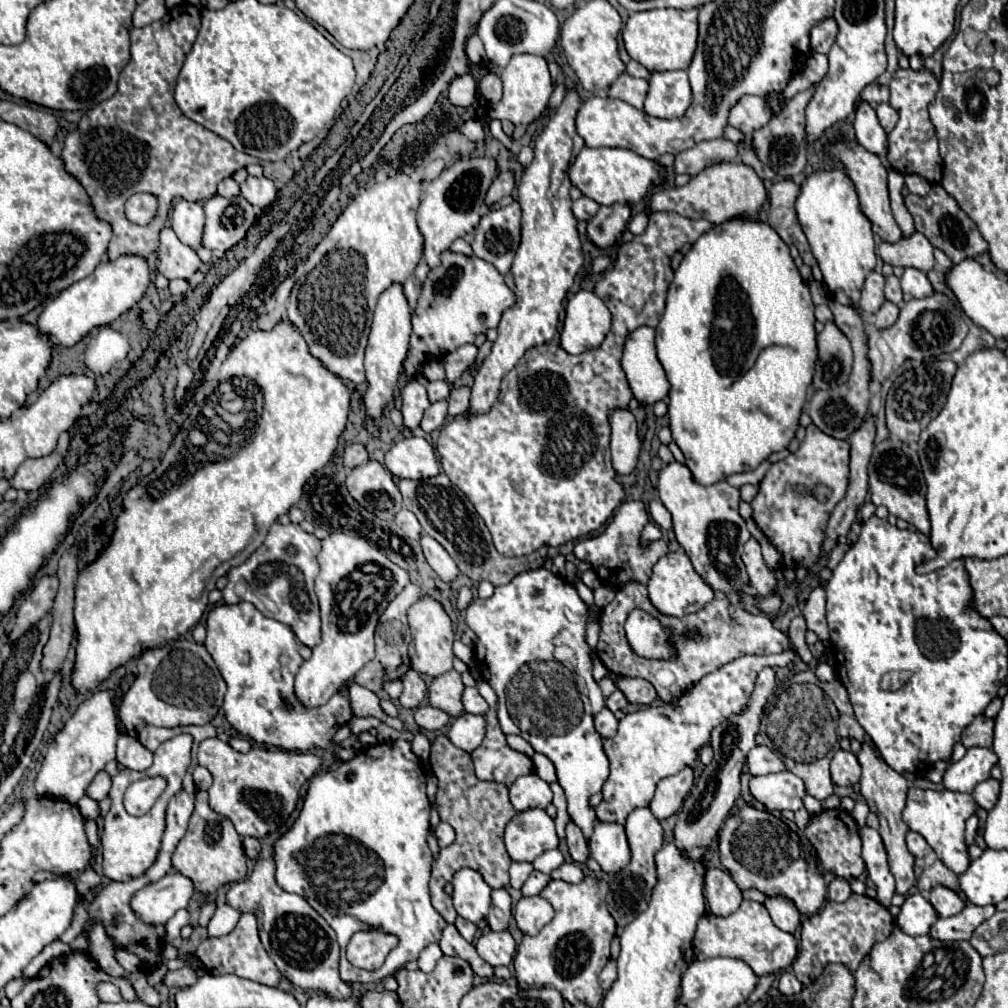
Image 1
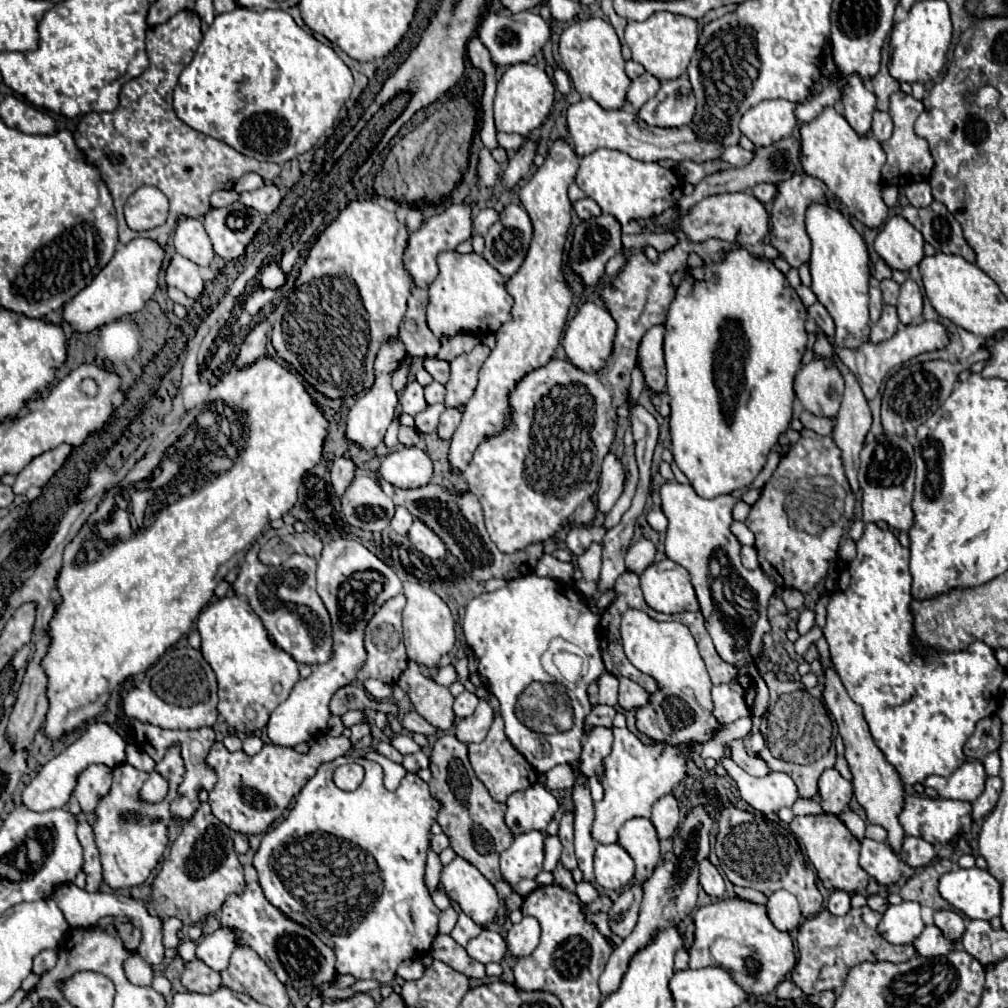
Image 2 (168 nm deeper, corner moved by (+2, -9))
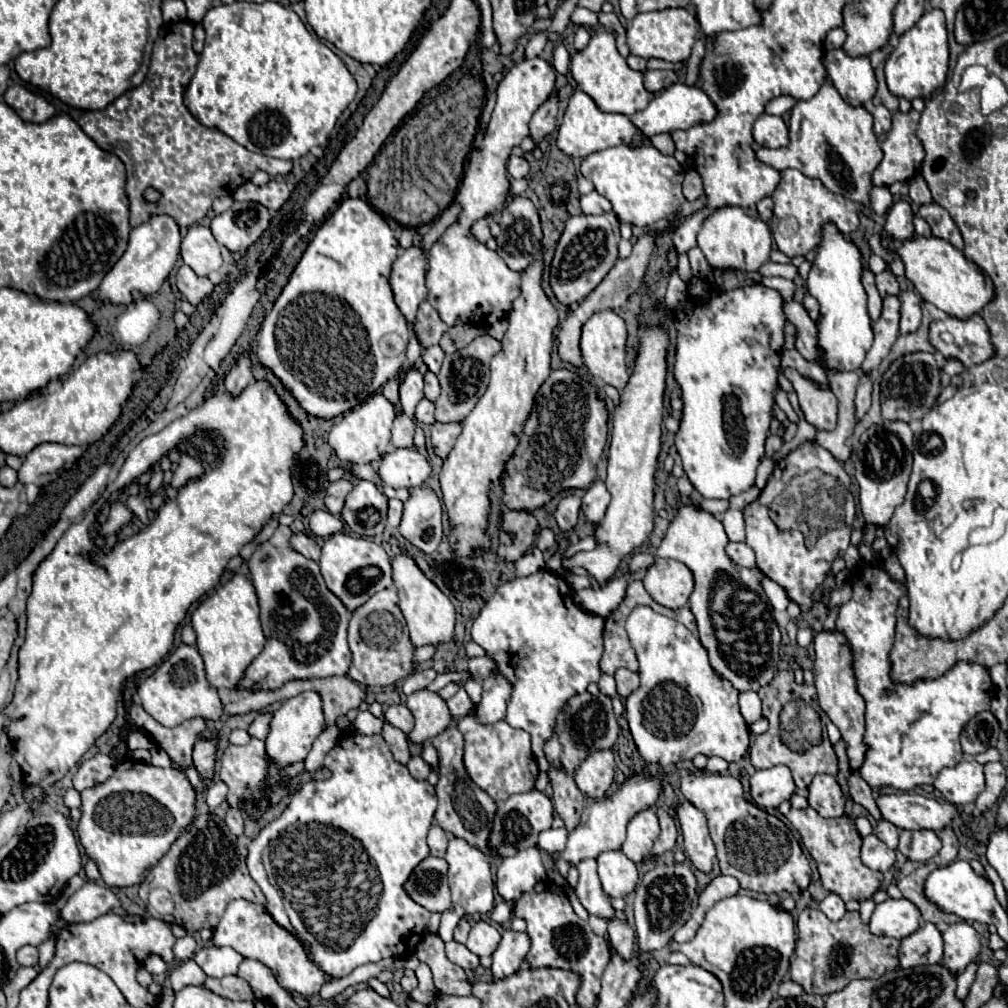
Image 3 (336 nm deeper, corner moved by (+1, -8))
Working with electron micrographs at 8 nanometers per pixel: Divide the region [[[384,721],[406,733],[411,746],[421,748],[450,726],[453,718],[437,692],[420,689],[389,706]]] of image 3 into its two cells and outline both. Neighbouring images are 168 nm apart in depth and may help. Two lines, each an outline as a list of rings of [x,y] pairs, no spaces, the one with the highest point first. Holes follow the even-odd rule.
[[[420,689],[404,697],[404,701],[414,718],[414,726],[407,734],[413,747],[421,748],[453,723],[445,700],[437,692]]]
[[[403,700],[397,701],[397,703],[392,704],[384,711],[384,721],[393,725],[396,729],[401,729],[406,734],[409,734],[412,726],[414,726],[412,713]]]

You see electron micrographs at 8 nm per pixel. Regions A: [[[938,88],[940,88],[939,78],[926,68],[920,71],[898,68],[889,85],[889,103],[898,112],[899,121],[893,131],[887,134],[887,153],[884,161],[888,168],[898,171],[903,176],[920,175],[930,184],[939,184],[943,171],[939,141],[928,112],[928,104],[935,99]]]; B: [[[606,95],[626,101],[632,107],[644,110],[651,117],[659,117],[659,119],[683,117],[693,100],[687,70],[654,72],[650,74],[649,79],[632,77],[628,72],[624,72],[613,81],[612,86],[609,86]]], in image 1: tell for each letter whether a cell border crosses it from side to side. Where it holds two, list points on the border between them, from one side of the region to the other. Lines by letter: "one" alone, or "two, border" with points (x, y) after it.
A: one
B: two, border (649, 79), (647, 93), (642, 106), (643, 109)

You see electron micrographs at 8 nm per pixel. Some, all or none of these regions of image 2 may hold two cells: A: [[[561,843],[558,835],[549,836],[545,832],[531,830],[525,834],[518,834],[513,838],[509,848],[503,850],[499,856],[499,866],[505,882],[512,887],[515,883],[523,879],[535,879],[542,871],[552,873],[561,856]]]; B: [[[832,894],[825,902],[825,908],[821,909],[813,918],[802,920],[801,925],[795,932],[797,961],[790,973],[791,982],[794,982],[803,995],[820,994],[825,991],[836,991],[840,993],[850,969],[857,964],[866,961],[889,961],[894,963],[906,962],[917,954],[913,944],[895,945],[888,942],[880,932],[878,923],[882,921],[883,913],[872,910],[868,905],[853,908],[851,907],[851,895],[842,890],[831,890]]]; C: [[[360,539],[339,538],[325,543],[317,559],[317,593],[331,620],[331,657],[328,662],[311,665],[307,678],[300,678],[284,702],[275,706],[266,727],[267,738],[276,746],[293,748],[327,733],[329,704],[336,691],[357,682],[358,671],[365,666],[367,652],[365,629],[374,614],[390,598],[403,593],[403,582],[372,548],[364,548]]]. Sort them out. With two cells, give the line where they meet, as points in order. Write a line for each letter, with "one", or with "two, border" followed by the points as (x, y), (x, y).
A: two, border (546, 835), (544, 857), (541, 865), (543, 870)
B: two, border (825, 907), (835, 915), (843, 915), (851, 908)
C: one

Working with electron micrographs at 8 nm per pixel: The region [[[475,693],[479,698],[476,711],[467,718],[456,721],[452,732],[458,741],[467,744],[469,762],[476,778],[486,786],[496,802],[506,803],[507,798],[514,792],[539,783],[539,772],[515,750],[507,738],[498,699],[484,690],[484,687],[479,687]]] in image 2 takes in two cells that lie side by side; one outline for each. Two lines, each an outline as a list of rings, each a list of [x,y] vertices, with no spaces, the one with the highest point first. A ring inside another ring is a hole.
[[[479,687],[475,693],[479,699],[490,704],[492,711],[494,711],[494,720],[492,720],[492,725],[482,742],[467,745],[469,762],[476,773],[476,778],[486,786],[490,796],[496,802],[506,803],[507,798],[514,792],[525,790],[527,787],[539,783],[539,772],[526,761],[522,754],[518,753],[518,750],[515,750],[507,738],[498,699],[489,691],[484,690],[484,687]]]
[[[479,699],[474,714],[456,721],[452,732],[454,737],[463,744],[482,742],[492,725],[492,720],[494,720],[492,707],[485,700]]]

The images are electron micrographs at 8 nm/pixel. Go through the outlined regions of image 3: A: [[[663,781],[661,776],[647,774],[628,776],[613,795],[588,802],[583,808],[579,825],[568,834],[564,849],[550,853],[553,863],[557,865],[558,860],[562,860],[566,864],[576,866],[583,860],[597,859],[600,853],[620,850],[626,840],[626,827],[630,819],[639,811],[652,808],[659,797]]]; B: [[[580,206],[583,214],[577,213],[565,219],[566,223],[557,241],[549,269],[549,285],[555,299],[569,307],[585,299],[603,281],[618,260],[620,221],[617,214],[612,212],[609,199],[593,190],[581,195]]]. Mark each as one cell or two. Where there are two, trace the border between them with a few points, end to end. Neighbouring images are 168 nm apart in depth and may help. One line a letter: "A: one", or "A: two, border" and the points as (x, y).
A: one
B: two, border (611, 212), (597, 214), (583, 214)

